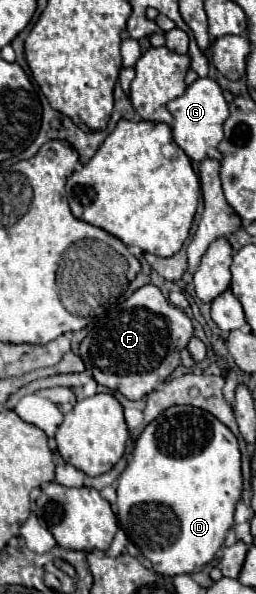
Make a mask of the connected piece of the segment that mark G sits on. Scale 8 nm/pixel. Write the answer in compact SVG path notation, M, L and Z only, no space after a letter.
M205 77L197 79L193 85L187 87L187 91L169 101L167 109L175 117L173 121L173 141L187 153L191 161L205 161L205 159L219 159L221 161L221 151L217 145L223 141L223 123L229 117L229 105L221 93L221 87L217 81Z

